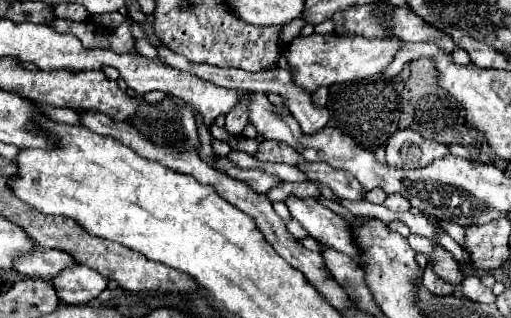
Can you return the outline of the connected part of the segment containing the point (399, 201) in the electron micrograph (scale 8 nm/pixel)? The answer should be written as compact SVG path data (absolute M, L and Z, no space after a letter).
M387 195L387 199L385 199L383 205L387 209L391 209L391 211L409 211L411 209L409 201L405 197L401 197L401 195Z

